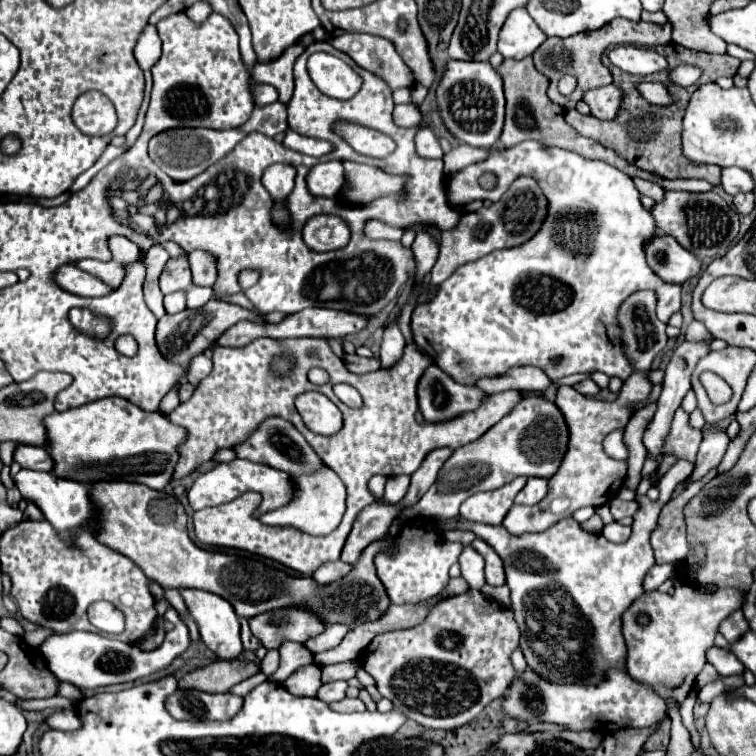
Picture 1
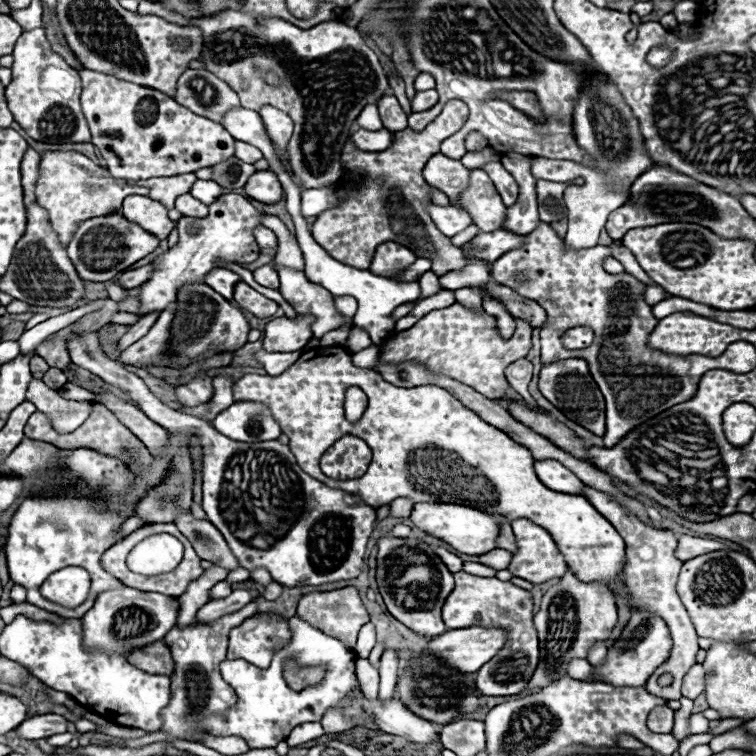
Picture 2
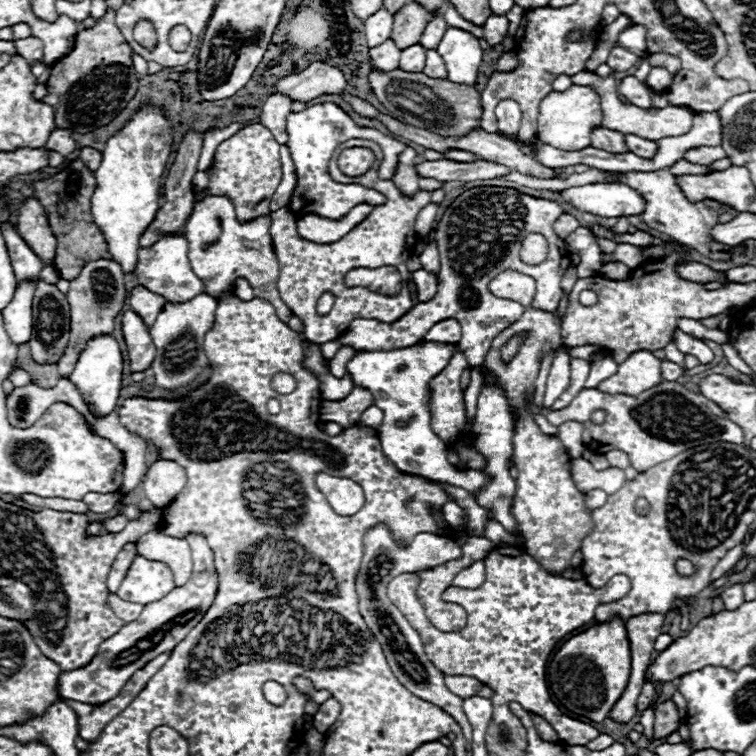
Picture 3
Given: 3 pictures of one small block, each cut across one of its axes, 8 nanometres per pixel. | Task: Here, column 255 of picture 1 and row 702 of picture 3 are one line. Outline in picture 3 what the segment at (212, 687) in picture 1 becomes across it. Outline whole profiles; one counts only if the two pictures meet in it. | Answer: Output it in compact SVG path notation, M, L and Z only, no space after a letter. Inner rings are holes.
M666 700L662 704L656 706L656 720L654 720L654 738L666 738L670 736L678 724L680 724L680 716L678 716L678 708L672 700Z

